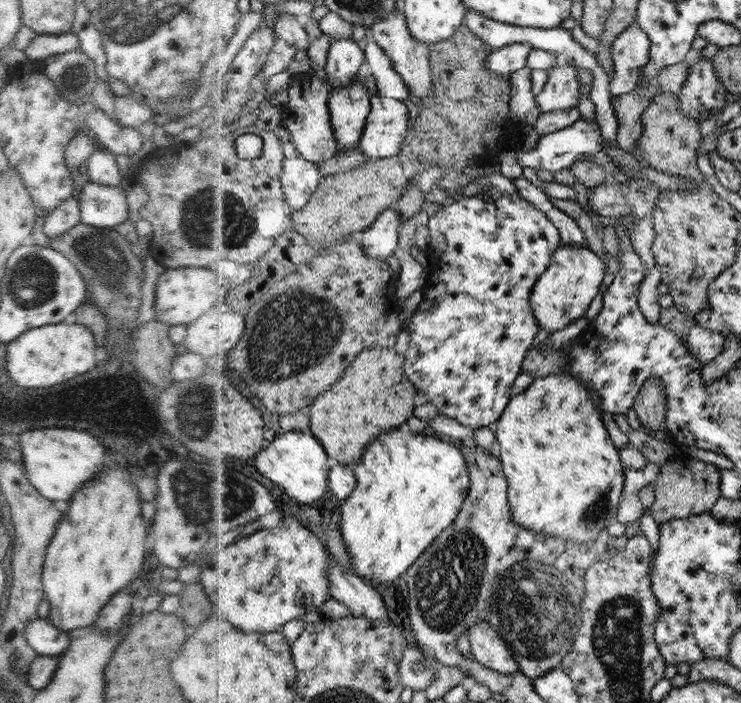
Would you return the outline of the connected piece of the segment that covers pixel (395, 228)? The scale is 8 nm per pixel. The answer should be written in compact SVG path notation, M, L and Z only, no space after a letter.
M398 206L388 208L377 221L363 232L363 242L366 252L372 258L386 260L397 254L401 241L403 220Z

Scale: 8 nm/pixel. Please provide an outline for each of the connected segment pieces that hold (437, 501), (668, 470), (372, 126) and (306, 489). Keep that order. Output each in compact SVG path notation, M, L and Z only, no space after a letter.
M404 423L374 441L362 462L355 466L359 480L357 490L342 503L342 533L354 572L372 582L394 582L406 570L414 567L436 540L450 528L462 512L462 504L469 494L472 478L462 449L454 439L444 439L438 435L428 435L410 430Z
M673 458L660 468L660 474L653 482L655 486L655 501L651 509L653 518L662 523L670 519L685 519L712 510L714 503L722 497L721 471L718 466L702 464L696 460L680 462Z
M380 95L373 100L373 111L366 126L365 136L361 140L361 148L372 159L398 156L403 151L410 130L410 110L406 102Z
M284 431L265 447L256 460L259 472L276 485L286 488L288 494L300 502L316 502L330 489L330 471L334 460L326 450L325 444L313 431Z

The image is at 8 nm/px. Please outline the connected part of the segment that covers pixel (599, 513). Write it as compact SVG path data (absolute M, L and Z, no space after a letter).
M568 372L533 379L520 393L513 393L504 414L495 423L495 440L500 444L501 464L508 478L508 498L513 521L531 532L557 537L566 543L588 544L588 547L607 530L610 516L616 514L622 496L622 464L604 422L596 410L588 388Z

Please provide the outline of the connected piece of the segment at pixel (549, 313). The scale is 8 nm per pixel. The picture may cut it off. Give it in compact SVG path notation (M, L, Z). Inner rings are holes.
M561 243L552 253L550 265L544 274L538 277L530 294L530 307L540 325L554 333L580 317L586 316L588 304L599 293L600 284L606 274L606 264L588 247L580 247L574 243Z

